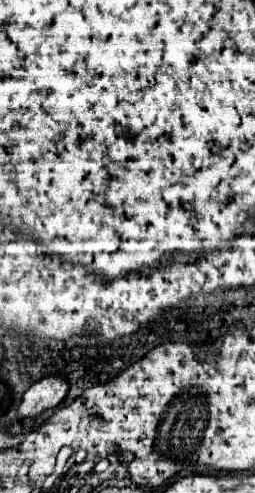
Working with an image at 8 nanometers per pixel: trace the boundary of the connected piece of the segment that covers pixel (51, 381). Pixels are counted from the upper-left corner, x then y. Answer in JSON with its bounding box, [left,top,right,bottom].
[18,376,68,418]

